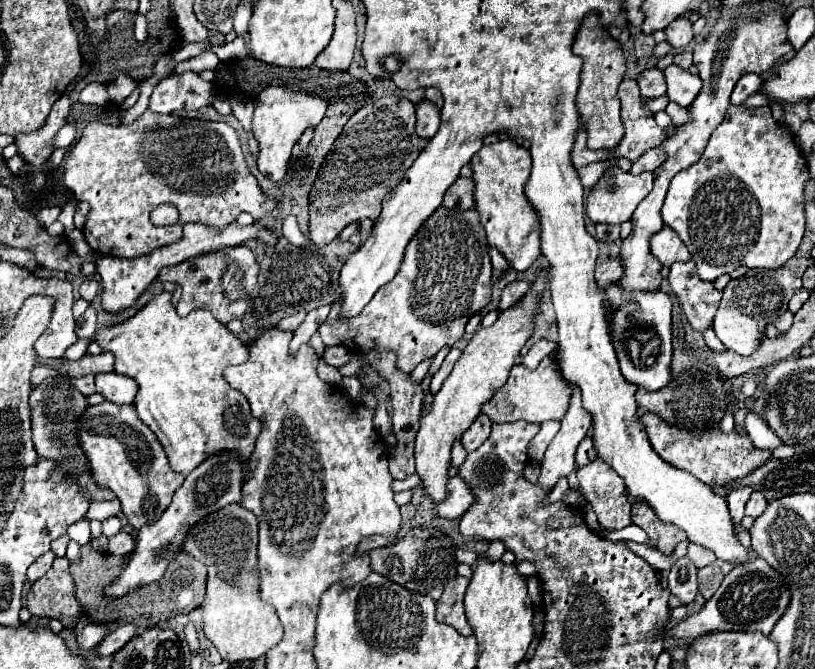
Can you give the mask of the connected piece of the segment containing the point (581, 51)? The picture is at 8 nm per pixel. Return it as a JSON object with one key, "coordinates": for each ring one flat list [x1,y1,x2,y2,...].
{"coordinates":[[596,11,588,13,586,19,582,21,576,39,574,39,574,53,584,59,582,67,582,83,576,99,578,115,580,121,588,133,586,147,592,151,608,151,612,153,622,137,624,137,624,127,622,127,622,117,620,117,620,99,618,99,618,85,626,73,626,57,622,53,620,43,610,37,610,33,600,25]]}

